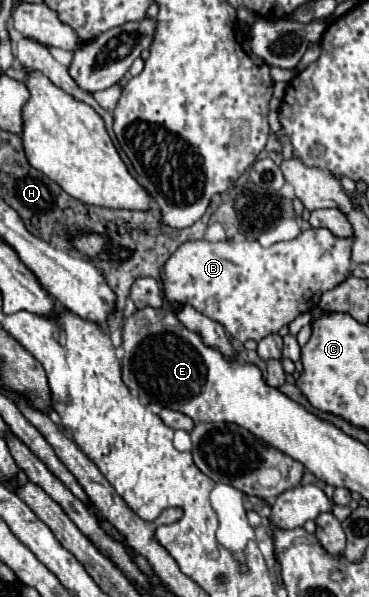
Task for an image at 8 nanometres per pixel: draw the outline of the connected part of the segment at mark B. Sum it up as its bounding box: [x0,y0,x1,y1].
[163,228,353,342]

